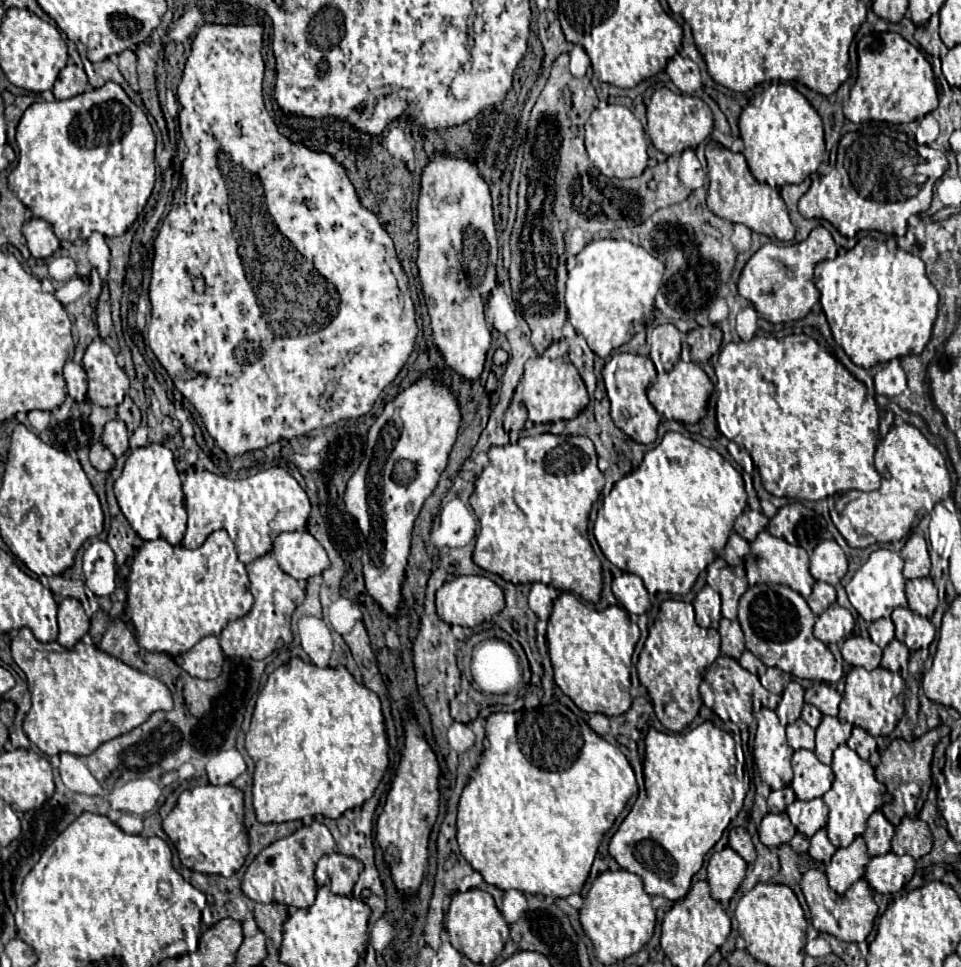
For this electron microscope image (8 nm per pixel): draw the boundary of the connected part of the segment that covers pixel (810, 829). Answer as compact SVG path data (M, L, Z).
M822 798L814 800L794 800L786 808L792 824L798 828L798 832L806 834L808 838L826 826L828 822L828 806L824 804Z

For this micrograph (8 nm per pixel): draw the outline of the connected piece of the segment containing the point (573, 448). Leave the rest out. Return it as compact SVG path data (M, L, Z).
M538 434L520 438L510 446L492 446L490 466L476 480L470 506L480 520L474 562L486 572L498 574L508 582L542 582L556 590L576 592L588 602L598 602L602 592L601 563L588 540L588 514L600 498L604 476L596 464L596 450L588 436Z

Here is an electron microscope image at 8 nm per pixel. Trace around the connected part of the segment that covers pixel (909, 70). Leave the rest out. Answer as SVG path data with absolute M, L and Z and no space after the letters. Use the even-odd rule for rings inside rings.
M896 32L868 34L858 42L858 78L850 90L844 116L852 122L878 120L890 124L914 122L938 106L938 92L930 62Z

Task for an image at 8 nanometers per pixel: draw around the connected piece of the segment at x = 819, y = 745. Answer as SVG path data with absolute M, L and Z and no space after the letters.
M824 716L820 726L816 728L816 750L814 754L822 764L832 764L832 752L850 738L853 725L840 722L834 716Z

